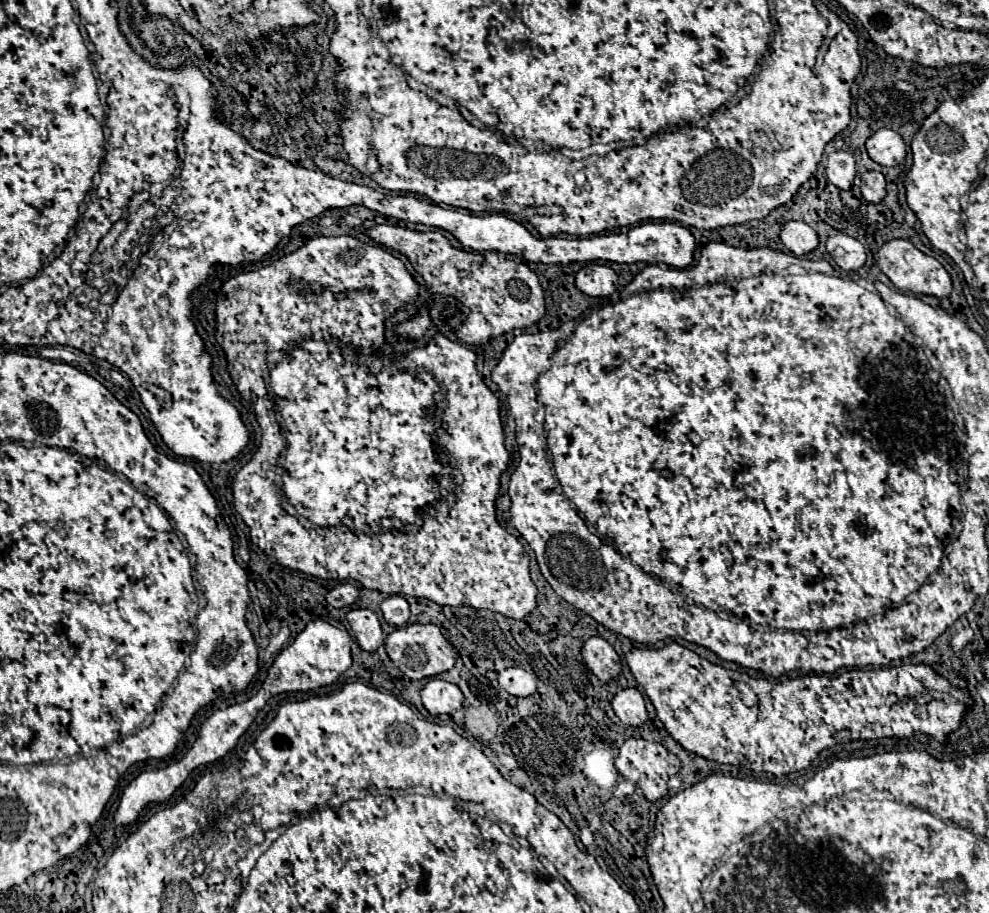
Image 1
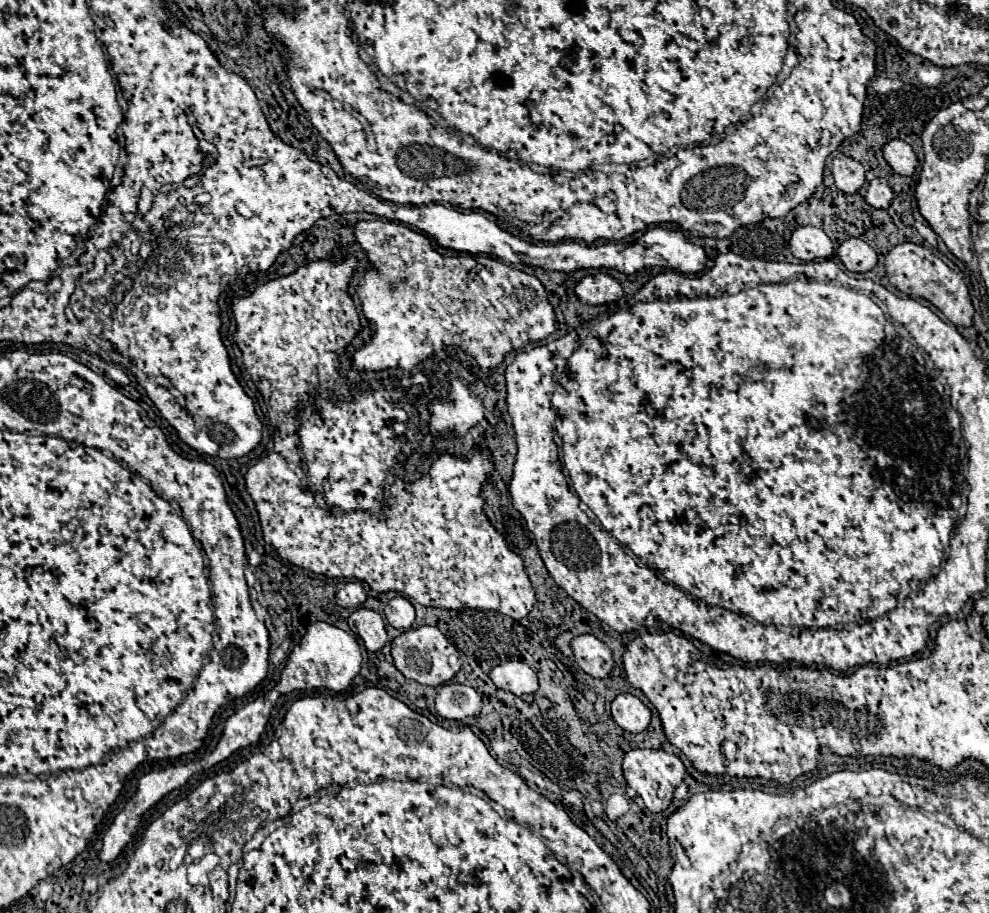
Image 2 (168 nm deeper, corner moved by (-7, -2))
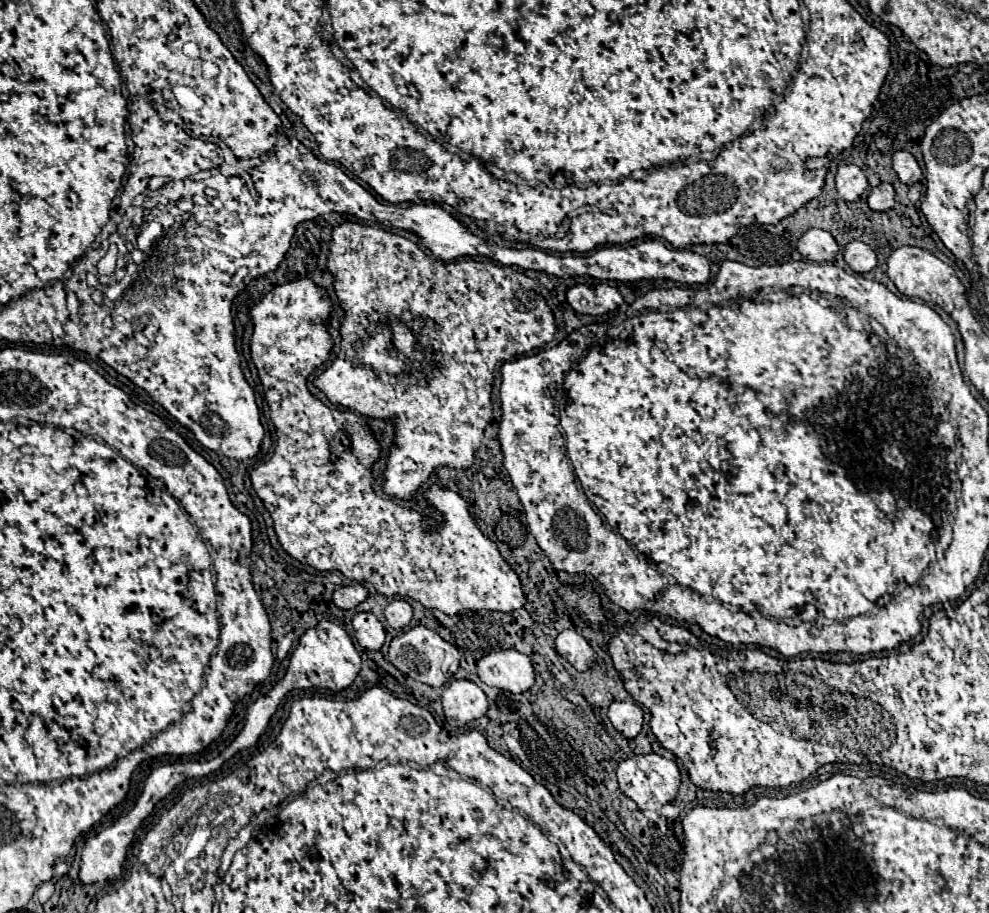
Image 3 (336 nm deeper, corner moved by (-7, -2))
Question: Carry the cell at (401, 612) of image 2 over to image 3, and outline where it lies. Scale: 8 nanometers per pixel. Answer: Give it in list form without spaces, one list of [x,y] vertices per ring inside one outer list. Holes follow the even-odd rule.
[[[392,600],[386,610],[384,610],[384,616],[388,620],[388,624],[396,630],[400,628],[406,628],[412,620],[412,606],[406,602],[406,600]]]

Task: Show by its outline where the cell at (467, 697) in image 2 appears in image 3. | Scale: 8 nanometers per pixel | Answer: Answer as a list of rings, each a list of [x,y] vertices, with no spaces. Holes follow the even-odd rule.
[[[452,680],[442,694],[444,716],[452,726],[464,726],[486,714],[486,694],[470,680]]]

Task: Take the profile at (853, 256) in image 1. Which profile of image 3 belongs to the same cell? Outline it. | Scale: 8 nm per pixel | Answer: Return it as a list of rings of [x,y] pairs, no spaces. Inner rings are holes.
[[[850,242],[844,248],[844,262],[858,274],[866,274],[876,266],[876,252],[864,242]]]

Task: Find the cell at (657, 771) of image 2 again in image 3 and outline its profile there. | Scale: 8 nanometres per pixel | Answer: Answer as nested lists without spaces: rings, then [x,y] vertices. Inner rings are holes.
[[[640,754],[640,756],[632,756],[628,760],[624,760],[618,770],[618,782],[620,782],[620,790],[632,798],[638,808],[642,812],[658,812],[664,804],[668,804],[680,786],[680,768],[674,760],[662,758],[658,754]]]

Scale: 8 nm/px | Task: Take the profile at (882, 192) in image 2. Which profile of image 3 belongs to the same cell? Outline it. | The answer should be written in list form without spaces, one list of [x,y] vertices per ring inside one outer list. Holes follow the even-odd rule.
[[[882,182],[880,186],[872,188],[872,192],[868,196],[868,206],[872,210],[884,212],[884,210],[890,210],[892,204],[894,204],[894,188],[890,182]]]

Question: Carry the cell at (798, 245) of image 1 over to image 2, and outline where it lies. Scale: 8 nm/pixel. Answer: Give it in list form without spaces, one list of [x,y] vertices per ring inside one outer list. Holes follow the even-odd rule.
[[[814,226],[798,228],[790,238],[790,250],[796,258],[804,262],[810,262],[816,258],[828,258],[834,252],[832,240],[824,234],[824,230]]]

